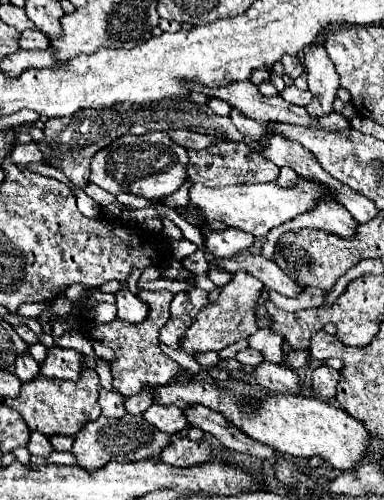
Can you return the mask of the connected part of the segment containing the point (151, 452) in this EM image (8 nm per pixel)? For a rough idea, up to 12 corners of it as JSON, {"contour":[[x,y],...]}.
{"contour":[[141,415],[89,421],[79,467],[157,459],[171,443]]}

